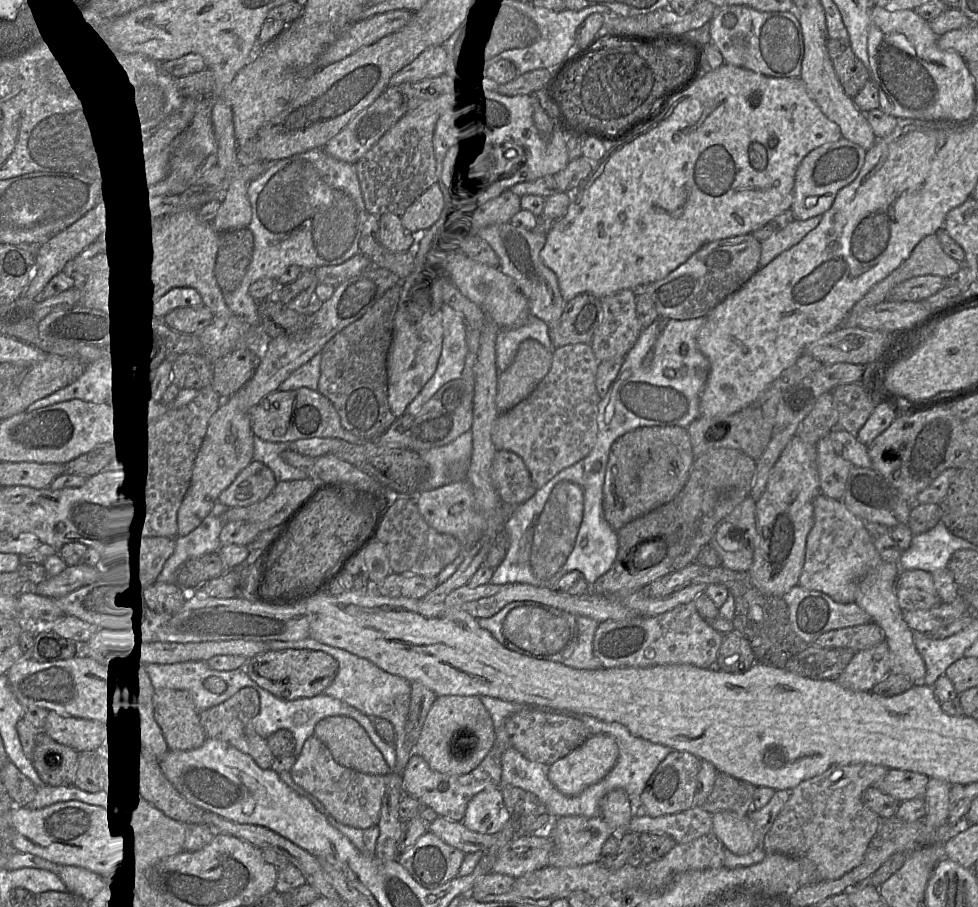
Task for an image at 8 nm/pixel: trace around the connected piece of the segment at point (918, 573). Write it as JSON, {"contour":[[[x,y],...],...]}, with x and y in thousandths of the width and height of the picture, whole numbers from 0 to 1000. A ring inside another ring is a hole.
{"contour":[[[941,627],[920,630],[916,656],[922,674],[947,673],[962,666],[952,632]]]}

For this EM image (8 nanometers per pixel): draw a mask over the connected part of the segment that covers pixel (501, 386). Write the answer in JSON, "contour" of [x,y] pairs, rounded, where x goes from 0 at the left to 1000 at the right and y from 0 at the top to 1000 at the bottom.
{"contour":[[[538,374],[532,378],[524,401],[514,410],[509,410],[507,449],[510,455],[518,454],[538,440],[553,422],[562,409],[565,386],[558,385],[546,374]]]}

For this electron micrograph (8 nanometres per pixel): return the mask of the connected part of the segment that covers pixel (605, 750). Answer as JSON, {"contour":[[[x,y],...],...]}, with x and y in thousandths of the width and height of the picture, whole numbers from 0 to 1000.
{"contour":[[[620,809],[603,811],[580,834],[561,843],[560,859],[573,874],[589,878],[603,865],[615,861],[625,850],[631,840],[632,830],[632,822],[625,811]]]}

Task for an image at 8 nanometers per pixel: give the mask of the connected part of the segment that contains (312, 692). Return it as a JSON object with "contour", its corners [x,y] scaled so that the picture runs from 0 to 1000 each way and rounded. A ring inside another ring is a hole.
{"contour":[[[317,716],[274,717],[255,727],[248,735],[266,759],[292,773],[318,770],[331,764],[342,751],[346,736],[347,731],[337,721]]]}

